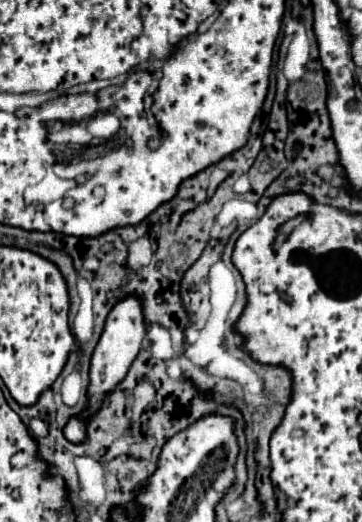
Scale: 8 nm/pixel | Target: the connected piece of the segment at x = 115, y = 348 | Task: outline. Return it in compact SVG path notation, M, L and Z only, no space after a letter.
M130 293L126 295L124 299L120 299L114 309L110 311L108 319L106 319L106 325L104 325L104 331L102 331L102 337L94 349L94 355L92 355L92 365L90 365L90 387L88 387L88 397L90 397L90 409L82 413L80 419L72 417L68 421L68 425L64 427L64 435L68 441L72 443L82 443L86 439L86 425L84 425L84 419L88 413L94 413L100 403L102 403L102 397L106 393L110 393L128 373L132 361L136 359L138 351L142 349L142 343L144 343L144 337L146 337L146 319L144 319L144 309L142 309L142 299L140 295L136 293Z

